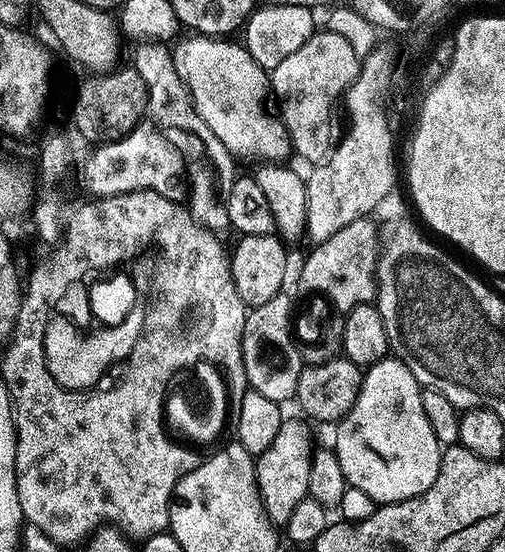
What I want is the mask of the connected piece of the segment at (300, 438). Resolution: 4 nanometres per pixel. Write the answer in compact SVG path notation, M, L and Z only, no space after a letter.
M282 420L279 435L275 435L271 447L260 453L255 461L259 495L270 521L277 527L283 527L287 519L291 519L291 511L295 511L295 506L309 491L307 475L311 475L315 444L313 445L313 437L309 434L310 426L304 420L301 421Z

